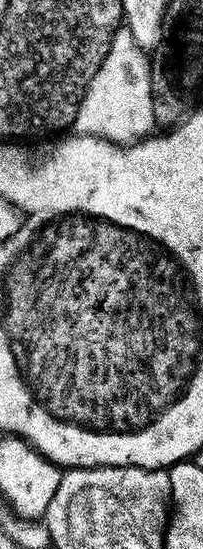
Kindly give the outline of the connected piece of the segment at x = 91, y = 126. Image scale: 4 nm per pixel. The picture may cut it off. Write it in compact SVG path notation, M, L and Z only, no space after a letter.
M120 28L108 48L108 56L104 56L82 98L73 124L77 133L91 134L115 144L129 144L147 137L155 129L154 101L150 90L152 66L149 61L146 63L146 58L147 51L136 44L132 32Z

